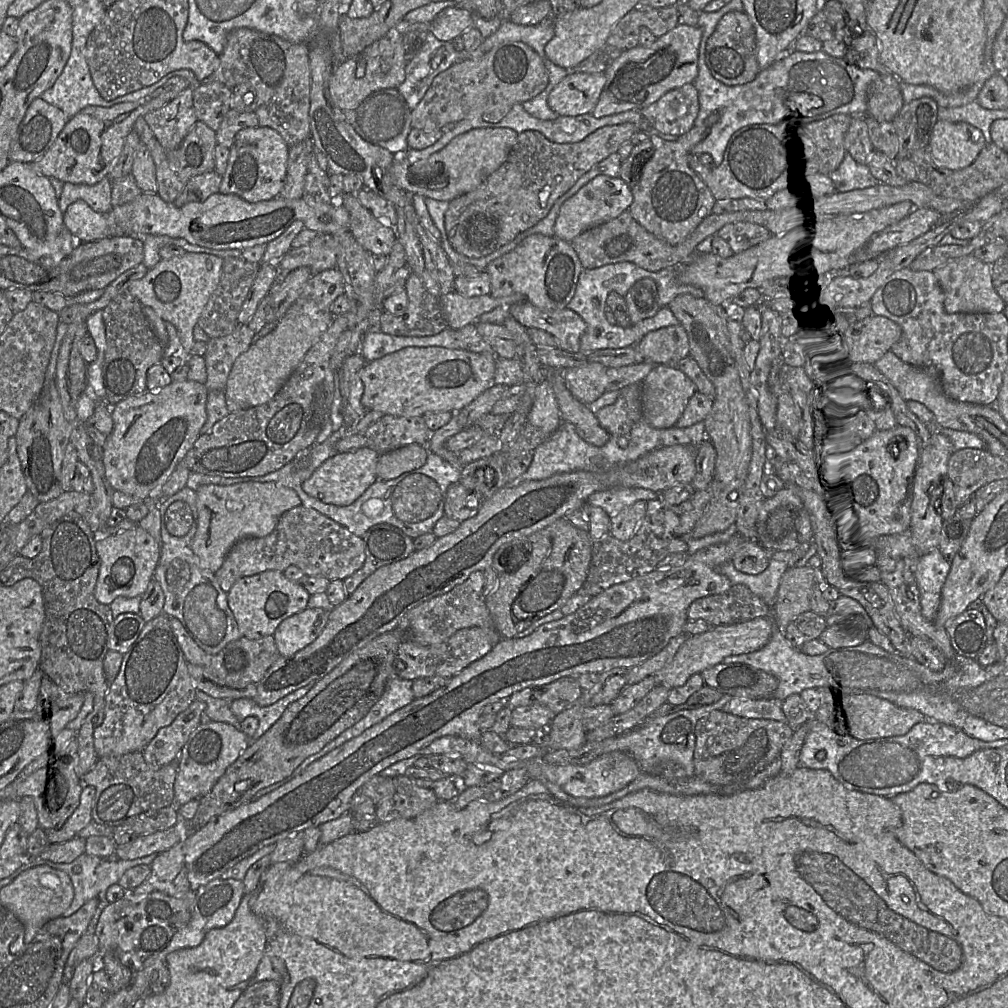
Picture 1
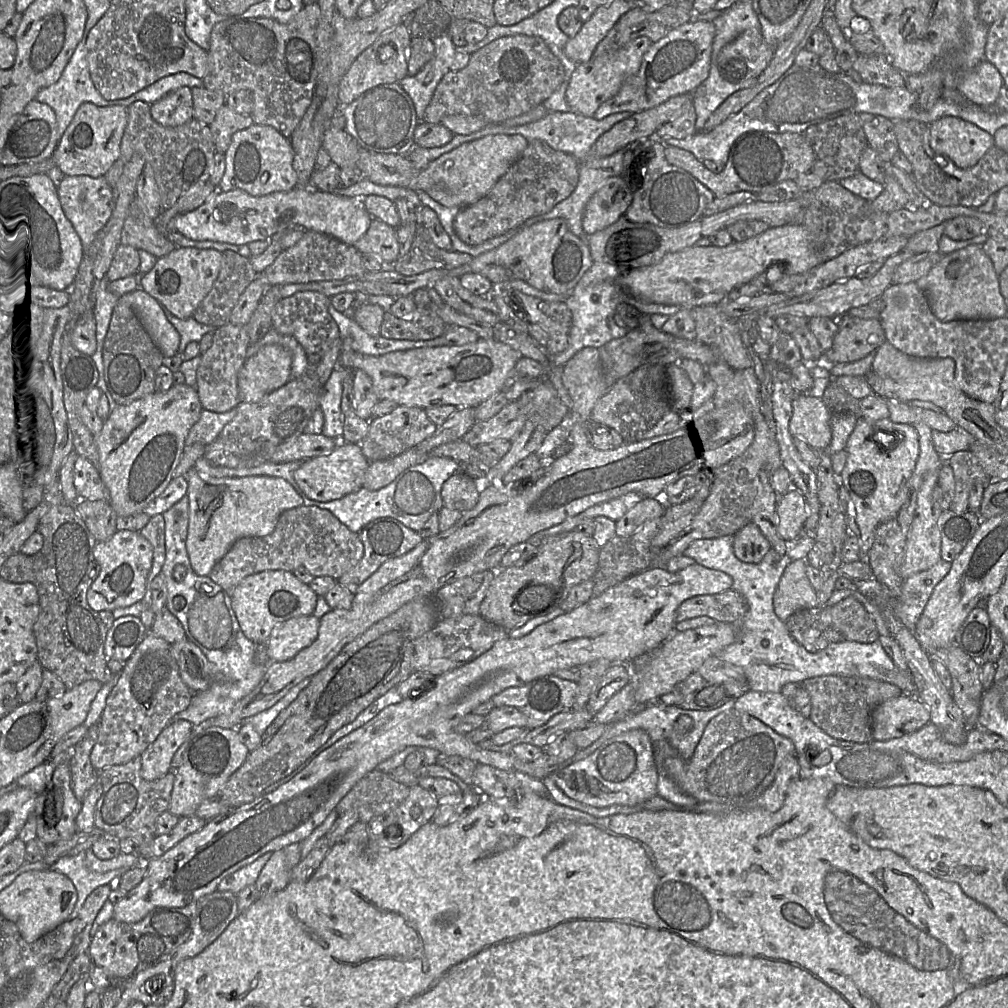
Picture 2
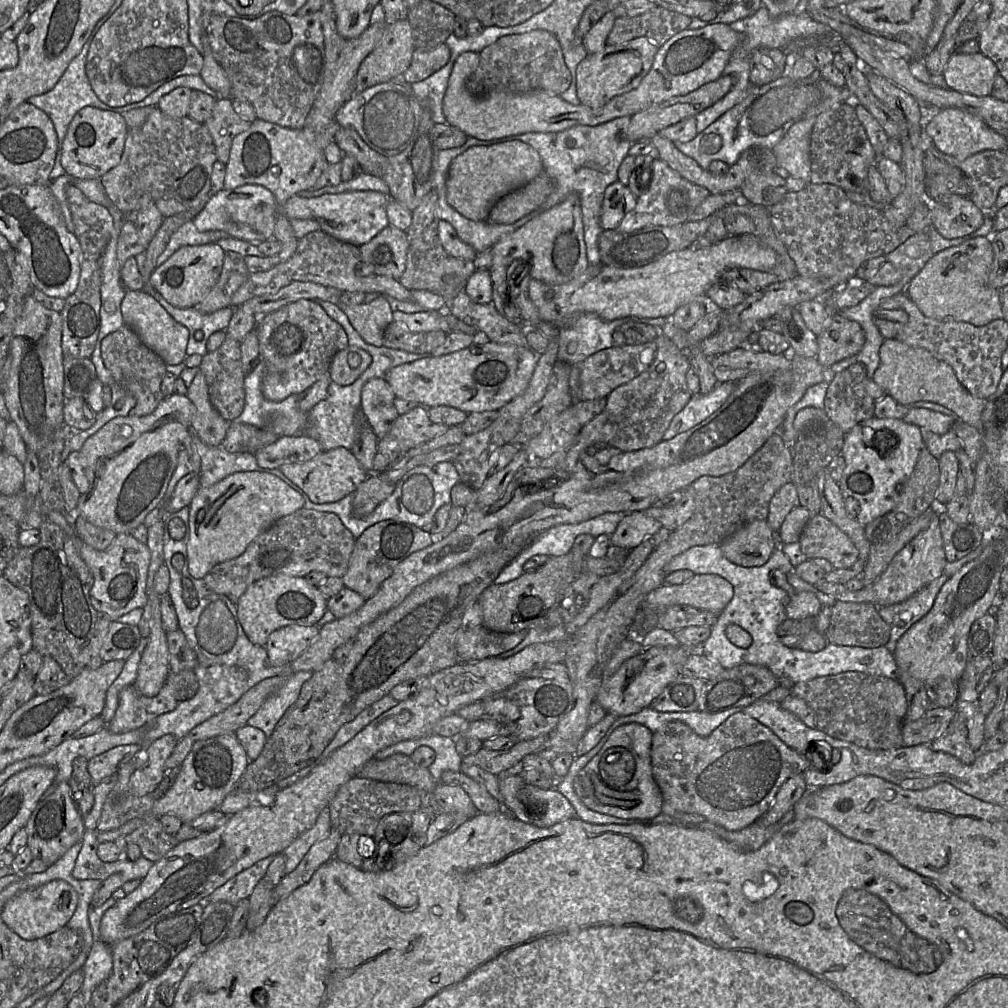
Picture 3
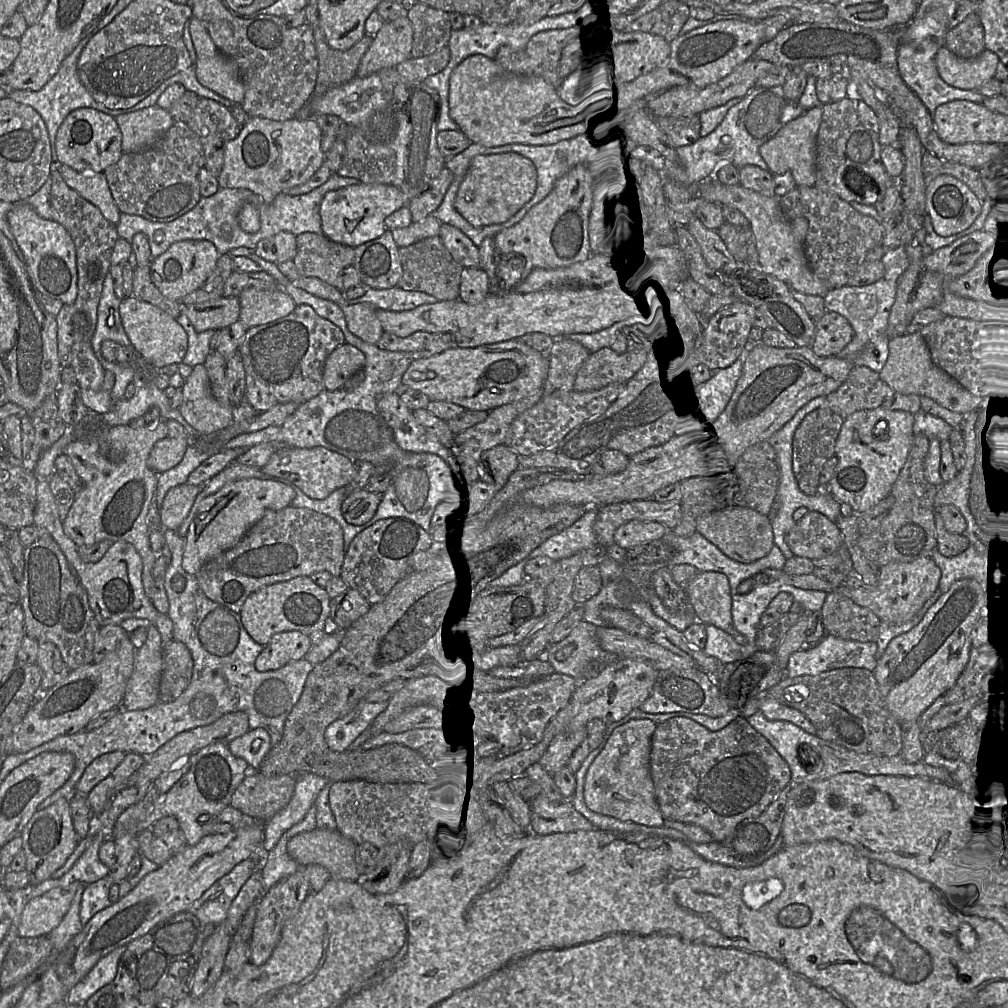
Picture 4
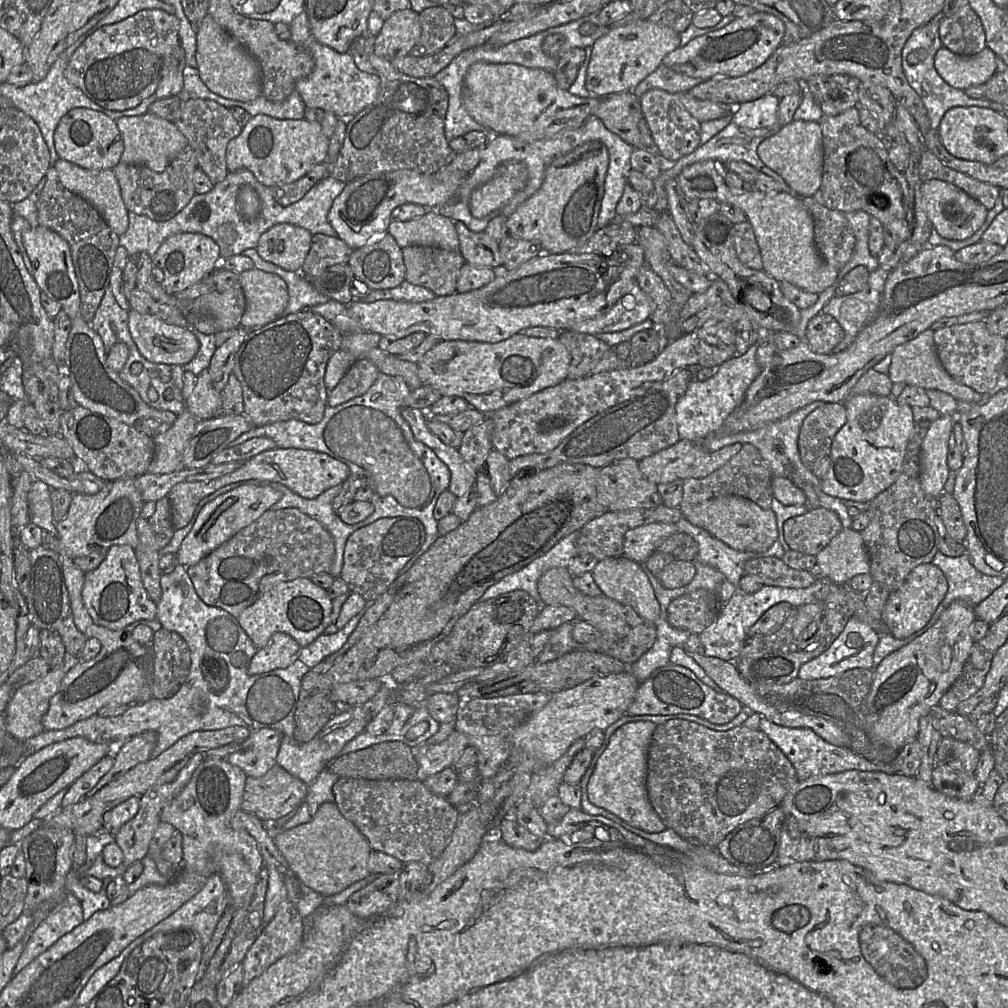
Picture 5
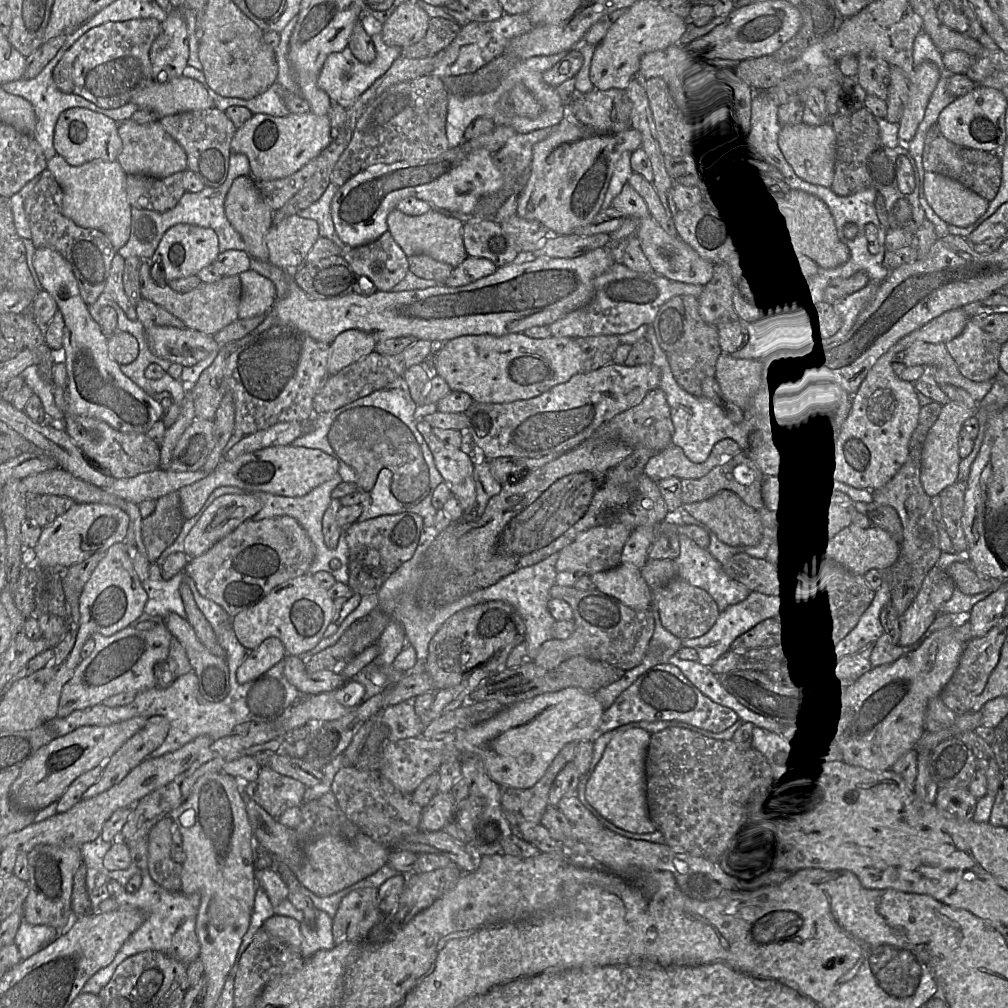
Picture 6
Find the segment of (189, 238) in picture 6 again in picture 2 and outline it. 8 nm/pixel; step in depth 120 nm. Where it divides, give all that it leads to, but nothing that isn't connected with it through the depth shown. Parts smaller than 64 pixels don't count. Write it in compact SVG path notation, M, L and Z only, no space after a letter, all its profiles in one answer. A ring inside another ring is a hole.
M176 247L171 253L158 258L148 273L139 276L139 287L154 297L164 308L179 319L193 317L195 310L212 289L221 269L222 253L215 249Z

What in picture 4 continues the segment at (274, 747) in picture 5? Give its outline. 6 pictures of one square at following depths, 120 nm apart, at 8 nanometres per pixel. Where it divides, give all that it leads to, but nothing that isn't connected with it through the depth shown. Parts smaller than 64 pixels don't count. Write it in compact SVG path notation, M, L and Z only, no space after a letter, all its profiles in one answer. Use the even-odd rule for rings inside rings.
M257 728L250 729L243 736L231 741L228 747L235 757L248 763L251 772L258 772L263 759L272 746L268 732Z

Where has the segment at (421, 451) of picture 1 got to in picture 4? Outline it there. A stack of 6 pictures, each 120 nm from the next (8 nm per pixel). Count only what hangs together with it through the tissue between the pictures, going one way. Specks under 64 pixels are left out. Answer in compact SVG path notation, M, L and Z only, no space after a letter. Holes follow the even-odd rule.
M360 489L350 493L343 501L341 512L345 521L352 525L363 525L375 514L383 493Z

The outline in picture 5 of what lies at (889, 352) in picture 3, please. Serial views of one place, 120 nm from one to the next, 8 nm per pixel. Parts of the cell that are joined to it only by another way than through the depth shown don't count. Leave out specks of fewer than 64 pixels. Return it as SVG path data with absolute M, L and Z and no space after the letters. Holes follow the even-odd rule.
M928 328L914 339L898 345L891 353L891 364L888 376L893 383L905 383L927 389L935 389L949 394L957 401L968 403L984 403L988 400L988 394L981 394L972 388L955 380L943 367L939 360L934 343L934 331Z

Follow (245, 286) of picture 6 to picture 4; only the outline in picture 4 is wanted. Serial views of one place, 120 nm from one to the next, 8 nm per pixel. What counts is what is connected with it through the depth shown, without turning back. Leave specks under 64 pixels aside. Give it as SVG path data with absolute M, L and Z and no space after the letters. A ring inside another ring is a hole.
M249 287L244 289L238 298L239 320L247 328L283 318L292 313L297 306L292 297L282 289L260 290Z

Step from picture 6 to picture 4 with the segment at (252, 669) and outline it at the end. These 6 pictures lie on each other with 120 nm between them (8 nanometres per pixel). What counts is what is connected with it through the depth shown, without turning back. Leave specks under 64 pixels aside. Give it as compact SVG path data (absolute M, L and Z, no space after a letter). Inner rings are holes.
M300 631L276 633L256 658L255 669L259 672L276 670L289 662L304 659L311 645L311 637Z

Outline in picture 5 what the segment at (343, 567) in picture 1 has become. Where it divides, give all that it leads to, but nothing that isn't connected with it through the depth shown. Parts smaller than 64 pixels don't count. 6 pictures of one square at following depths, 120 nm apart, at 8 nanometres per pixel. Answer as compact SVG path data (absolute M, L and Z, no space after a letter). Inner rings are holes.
M297 508L269 509L197 564L186 567L186 571L196 593L206 604L226 610L238 618L245 608L252 605L269 587L276 583L297 578L310 578L323 572L329 573L334 558L333 537L321 523Z

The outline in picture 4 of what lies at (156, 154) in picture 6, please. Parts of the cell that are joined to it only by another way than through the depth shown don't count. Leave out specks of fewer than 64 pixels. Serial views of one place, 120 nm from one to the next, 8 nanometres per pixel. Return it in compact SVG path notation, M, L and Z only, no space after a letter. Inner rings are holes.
M157 105L119 115L116 121L122 132L123 153L152 146L175 122L168 110Z

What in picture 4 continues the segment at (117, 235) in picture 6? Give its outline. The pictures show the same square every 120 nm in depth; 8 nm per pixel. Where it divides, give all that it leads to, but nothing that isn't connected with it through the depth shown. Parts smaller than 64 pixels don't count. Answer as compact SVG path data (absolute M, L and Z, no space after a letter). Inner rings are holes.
M61 164L59 172L66 184L97 206L108 221L115 225L119 223L121 212L113 199L103 172L83 173L65 164Z

